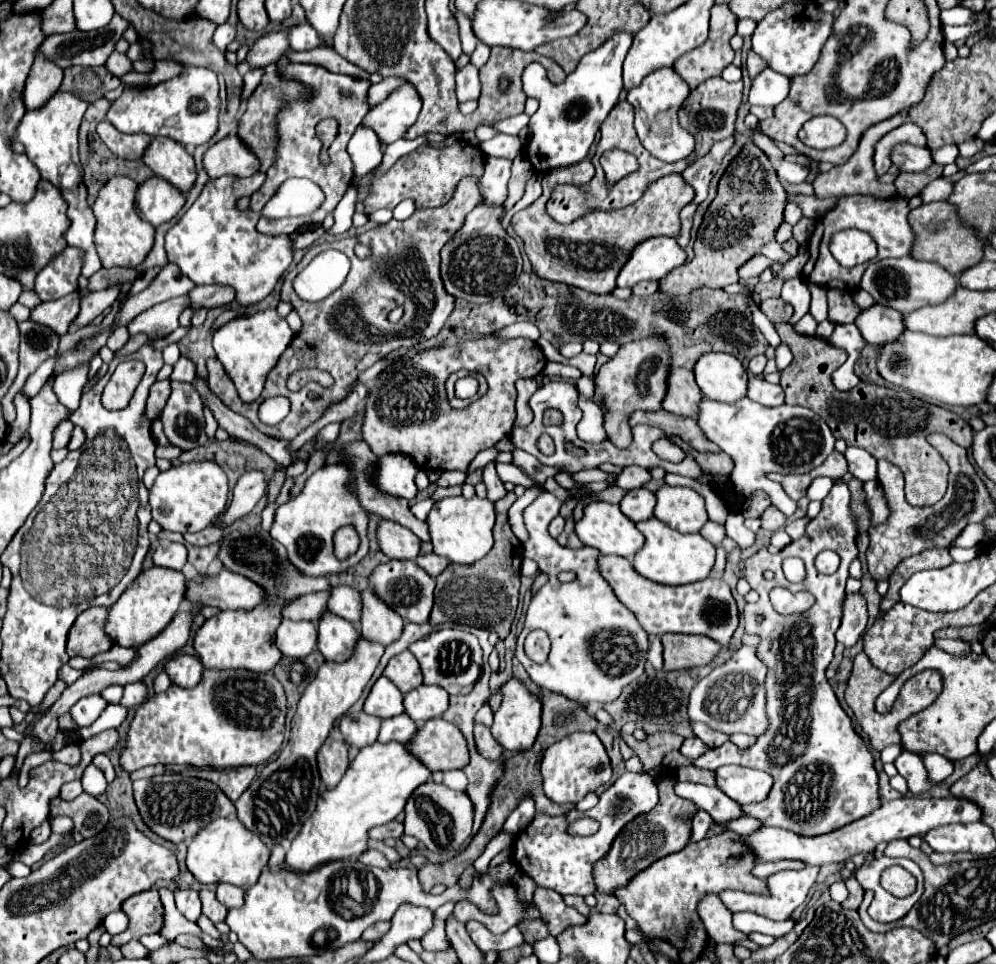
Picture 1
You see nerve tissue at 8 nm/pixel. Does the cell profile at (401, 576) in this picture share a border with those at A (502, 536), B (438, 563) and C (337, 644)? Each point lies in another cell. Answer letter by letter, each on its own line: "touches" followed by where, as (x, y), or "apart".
A: touches (433, 601)
B: touches (423, 570)
C: apart

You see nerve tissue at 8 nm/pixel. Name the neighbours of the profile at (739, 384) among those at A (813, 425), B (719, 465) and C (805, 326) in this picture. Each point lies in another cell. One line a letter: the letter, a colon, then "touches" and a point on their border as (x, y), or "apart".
A: touches (725, 402)
B: apart
C: apart

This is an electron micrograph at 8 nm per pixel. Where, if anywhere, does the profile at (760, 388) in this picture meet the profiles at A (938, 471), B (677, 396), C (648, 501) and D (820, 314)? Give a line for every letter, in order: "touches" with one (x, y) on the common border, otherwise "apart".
A: touches (783, 392)
B: apart
C: apart
D: apart

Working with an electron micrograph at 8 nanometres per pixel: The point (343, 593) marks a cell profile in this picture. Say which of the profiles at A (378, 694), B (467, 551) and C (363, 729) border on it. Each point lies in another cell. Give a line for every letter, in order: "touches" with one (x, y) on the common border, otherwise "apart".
A: apart
B: apart
C: apart

